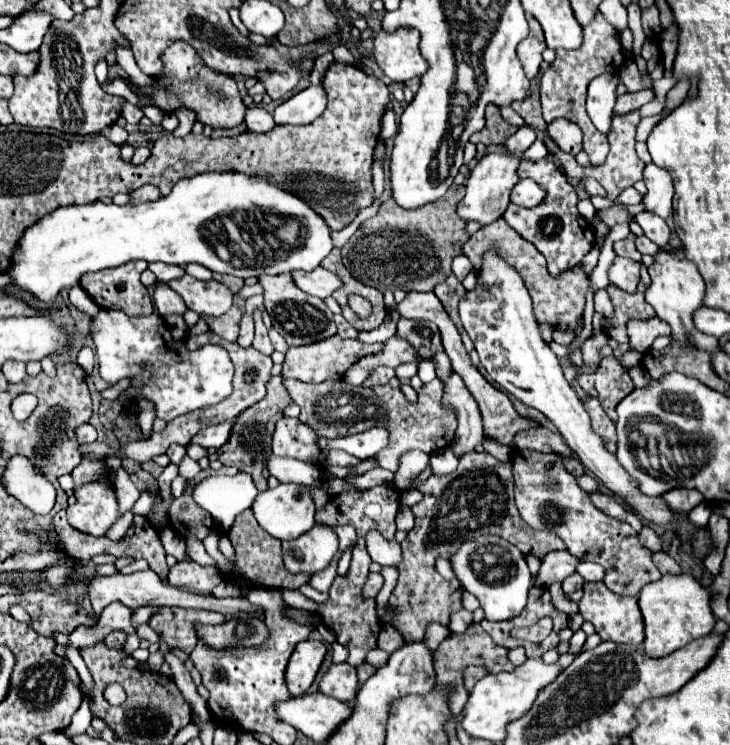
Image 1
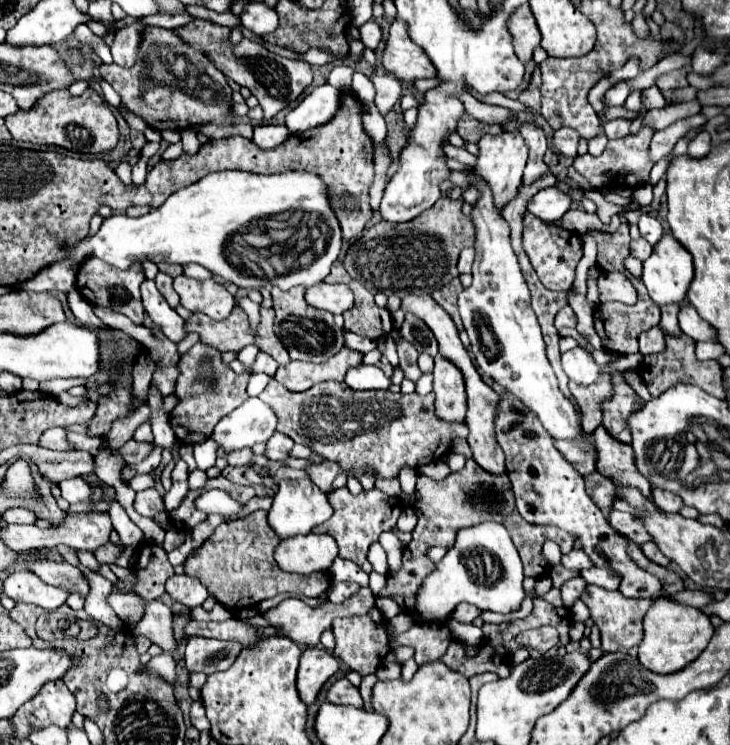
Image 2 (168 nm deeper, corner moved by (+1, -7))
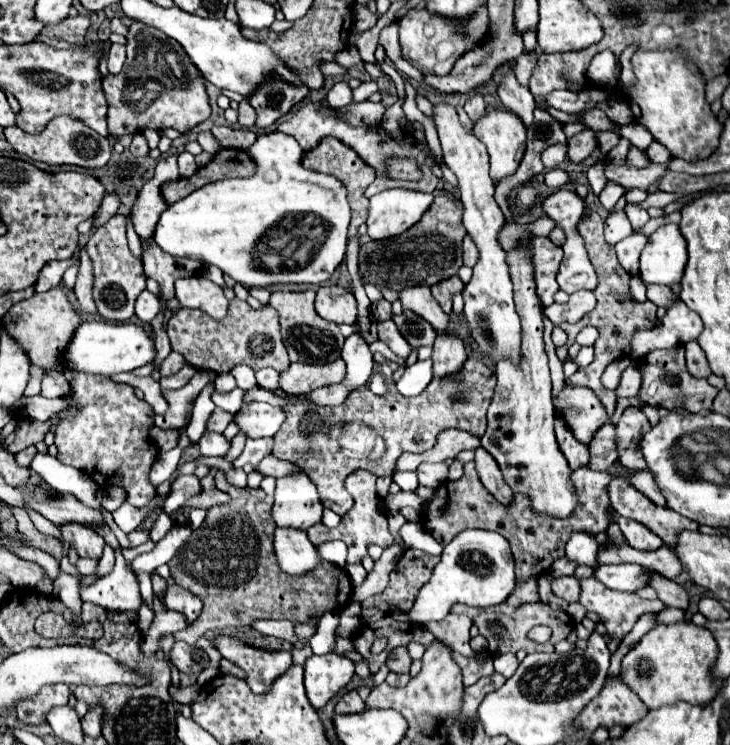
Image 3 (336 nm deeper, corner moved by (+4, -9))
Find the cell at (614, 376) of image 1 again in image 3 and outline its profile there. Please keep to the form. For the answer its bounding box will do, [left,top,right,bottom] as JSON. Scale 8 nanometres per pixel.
[617,408,651,470]

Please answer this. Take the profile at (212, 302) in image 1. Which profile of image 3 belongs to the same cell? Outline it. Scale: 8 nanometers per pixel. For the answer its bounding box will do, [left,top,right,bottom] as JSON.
[175,274,229,320]

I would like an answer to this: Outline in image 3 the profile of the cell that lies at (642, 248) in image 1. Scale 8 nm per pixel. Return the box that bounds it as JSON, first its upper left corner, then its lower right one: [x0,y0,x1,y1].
[615,234,647,274]

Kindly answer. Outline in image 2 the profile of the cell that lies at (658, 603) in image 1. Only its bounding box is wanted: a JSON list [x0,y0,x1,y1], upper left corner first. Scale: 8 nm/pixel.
[638,596,714,674]

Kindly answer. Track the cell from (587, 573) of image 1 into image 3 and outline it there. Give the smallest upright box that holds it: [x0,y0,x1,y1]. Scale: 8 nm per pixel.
[595,564,649,592]

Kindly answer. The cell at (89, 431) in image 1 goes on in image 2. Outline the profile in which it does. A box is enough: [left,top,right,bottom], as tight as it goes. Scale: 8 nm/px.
[38,426,74,450]

